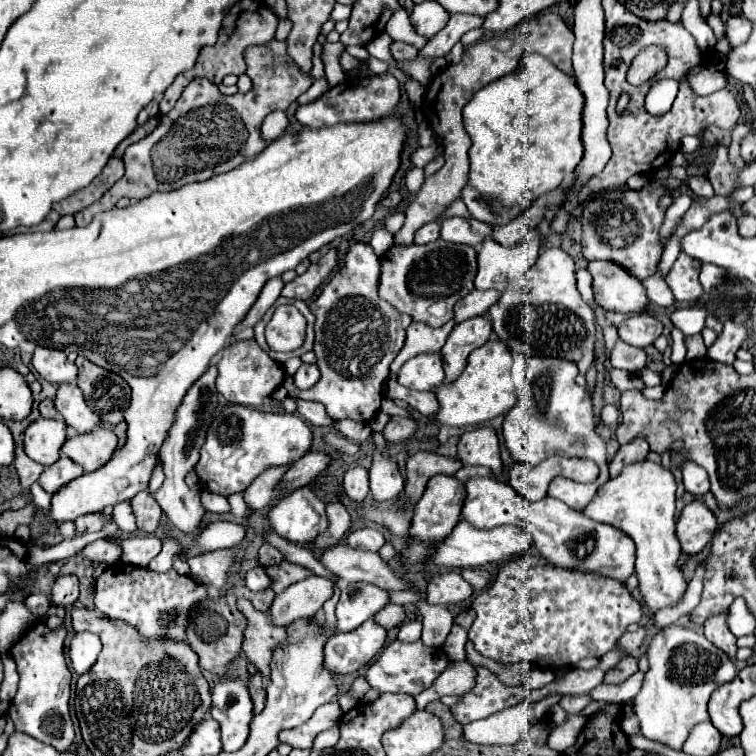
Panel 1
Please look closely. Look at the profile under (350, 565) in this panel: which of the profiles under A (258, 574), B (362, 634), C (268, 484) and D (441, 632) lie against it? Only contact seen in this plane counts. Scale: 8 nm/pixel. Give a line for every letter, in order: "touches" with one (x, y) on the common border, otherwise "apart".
A: apart
B: apart
C: apart
D: touches (401, 590)

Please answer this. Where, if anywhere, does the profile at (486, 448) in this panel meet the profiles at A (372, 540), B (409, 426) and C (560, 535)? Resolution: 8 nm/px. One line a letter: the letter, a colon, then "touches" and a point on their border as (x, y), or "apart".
A: apart
B: apart
C: touches (495, 479)

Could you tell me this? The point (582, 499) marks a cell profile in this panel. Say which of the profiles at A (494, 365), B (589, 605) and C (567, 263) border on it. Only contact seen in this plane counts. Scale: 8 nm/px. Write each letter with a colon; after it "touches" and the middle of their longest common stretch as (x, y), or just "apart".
A: touches (521, 390)
B: apart
C: touches (559, 358)

